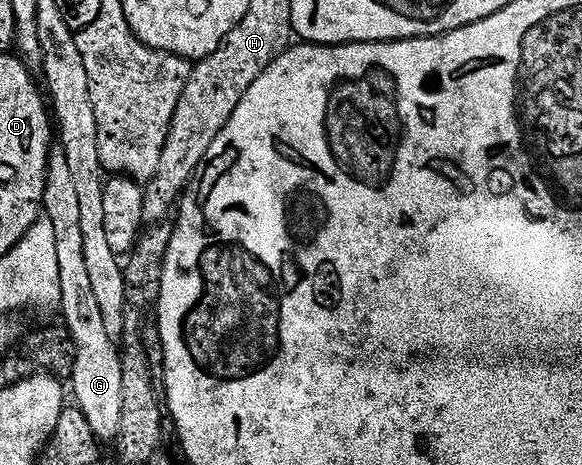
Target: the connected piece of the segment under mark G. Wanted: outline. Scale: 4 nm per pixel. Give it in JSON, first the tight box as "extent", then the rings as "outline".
{"extent":[42,148,124,440],"outline":[[[61,148],[51,149],[50,152],[42,208],[45,217],[52,220],[52,228],[56,228],[56,257],[60,259],[62,293],[61,321],[70,330],[76,344],[76,368],[68,379],[72,398],[84,416],[88,416],[88,424],[92,424],[95,436],[100,440],[114,440],[120,432],[120,416],[124,409],[124,387],[120,373],[122,356],[119,343],[108,336],[104,328],[100,307],[88,277],[84,261],[84,231],[80,228],[80,196],[74,187],[68,156]]]}

